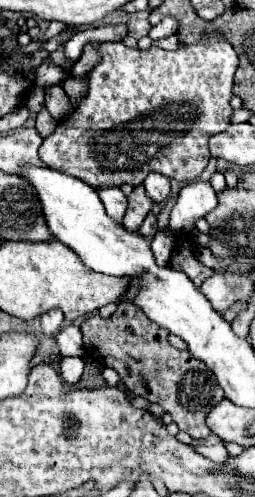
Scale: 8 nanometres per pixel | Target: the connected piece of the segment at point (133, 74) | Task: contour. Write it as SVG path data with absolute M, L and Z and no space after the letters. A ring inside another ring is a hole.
M208 34L206 40L198 42L198 44L190 44L190 46L180 46L174 52L168 52L164 48L158 46L150 46L148 50L130 50L126 48L122 42L106 42L98 46L100 52L100 60L98 64L88 72L88 92L86 96L80 100L80 104L76 108L72 108L72 112L66 116L66 120L58 122L56 130L44 138L38 156L42 160L42 164L46 164L52 170L60 170L64 174L70 174L74 178L84 180L86 184L90 184L94 190L102 190L102 188L112 188L112 186L122 186L122 184L132 184L138 186L142 184L142 180L150 174L150 172L160 172L168 178L176 178L176 180L184 180L190 182L194 178L198 178L202 174L202 170L206 168L208 160L210 160L210 152L208 152L208 138L216 132L224 132L230 126L230 118L234 108L230 106L230 98L234 96L232 86L234 86L234 74L238 70L238 54L234 52L234 48L222 40L218 34Z

